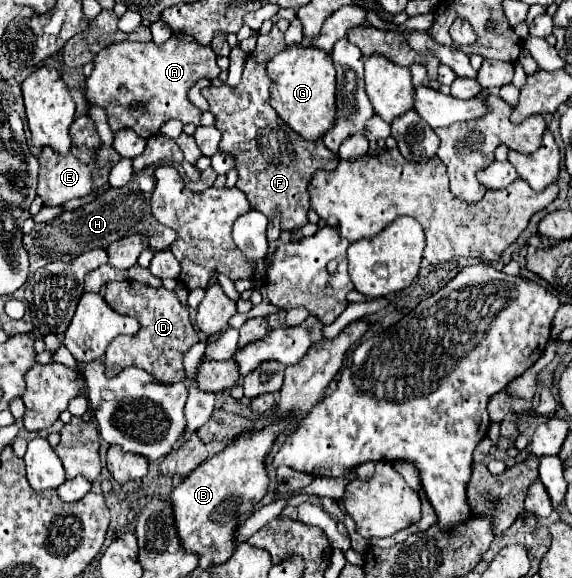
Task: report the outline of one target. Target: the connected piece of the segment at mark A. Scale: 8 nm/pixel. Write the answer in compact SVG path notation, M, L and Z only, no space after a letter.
M172 34L160 46L154 42L120 42L96 54L94 70L86 78L86 98L108 112L114 132L128 126L138 136L150 138L172 118L200 126L202 112L188 100L188 90L200 78L218 78L218 74L212 46L204 46L188 34Z

